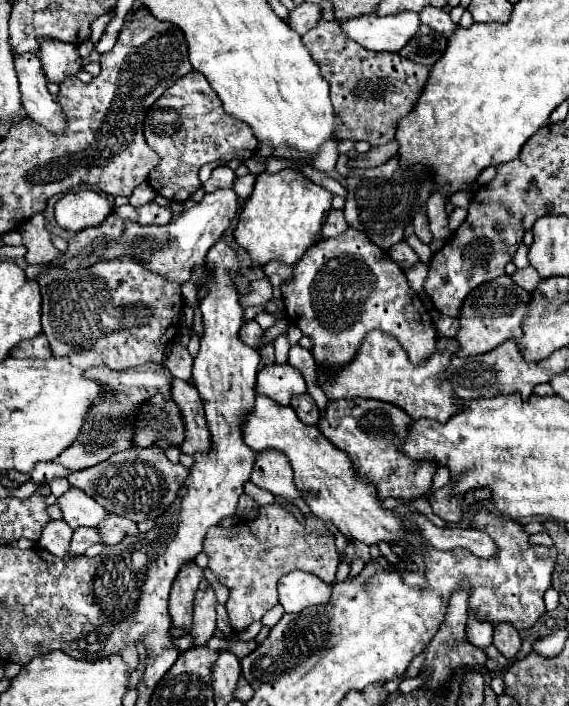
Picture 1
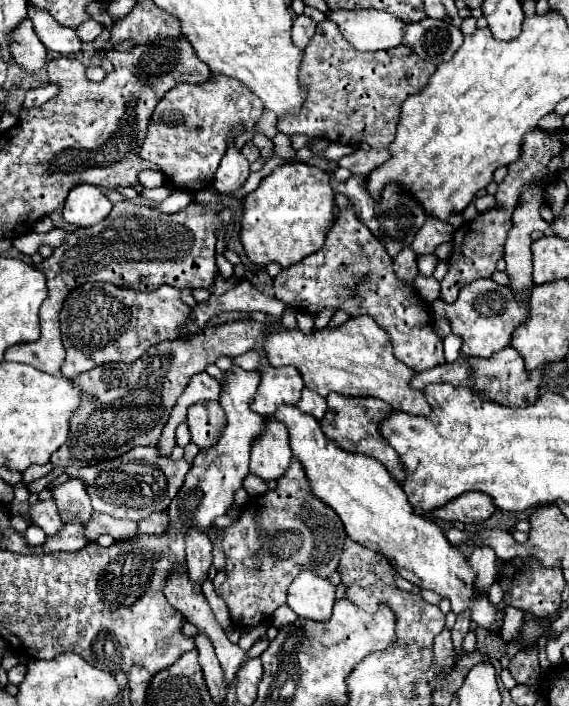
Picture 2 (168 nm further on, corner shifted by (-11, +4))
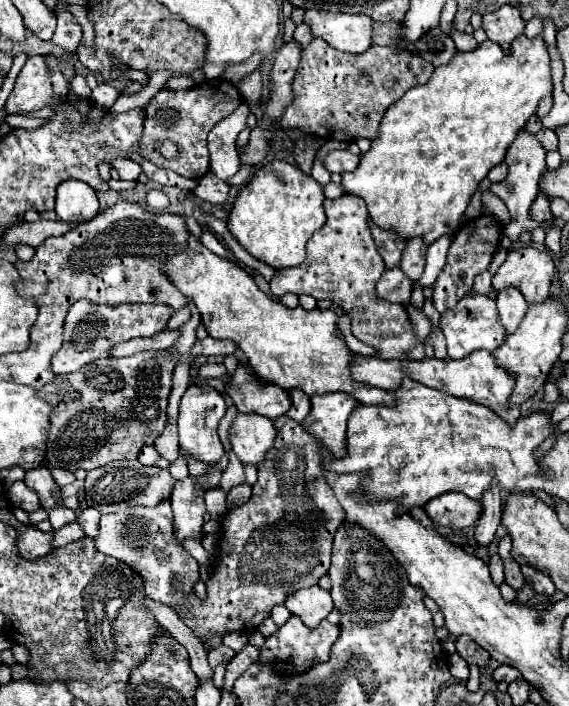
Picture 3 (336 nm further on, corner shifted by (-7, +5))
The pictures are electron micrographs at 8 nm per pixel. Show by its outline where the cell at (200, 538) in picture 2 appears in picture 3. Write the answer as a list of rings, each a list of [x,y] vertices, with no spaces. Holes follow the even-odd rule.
[[[191,478],[179,480],[171,492],[171,506],[175,514],[173,526],[179,544],[183,544],[189,538],[203,538],[203,494],[203,488],[199,488],[199,484],[195,484]]]

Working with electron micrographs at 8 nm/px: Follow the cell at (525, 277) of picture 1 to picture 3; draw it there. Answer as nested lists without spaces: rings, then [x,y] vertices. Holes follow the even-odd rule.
[[[483,272],[475,278],[475,284],[473,284],[473,290],[477,294],[493,294],[493,276],[489,272]]]

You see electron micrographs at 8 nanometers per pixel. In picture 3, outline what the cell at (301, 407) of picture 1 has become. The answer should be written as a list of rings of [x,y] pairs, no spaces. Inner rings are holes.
[[[293,388],[289,394],[291,394],[293,406],[291,406],[291,410],[287,412],[287,416],[291,416],[291,418],[297,420],[297,422],[303,422],[303,420],[307,418],[307,414],[311,412],[311,400],[309,400],[309,396],[307,396],[303,390],[299,390],[299,388]]]

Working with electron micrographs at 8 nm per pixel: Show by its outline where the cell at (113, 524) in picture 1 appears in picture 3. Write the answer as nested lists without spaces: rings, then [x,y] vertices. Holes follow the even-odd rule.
[[[71,522],[67,526],[63,526],[61,530],[55,532],[55,540],[53,540],[53,548],[59,548],[59,546],[65,546],[69,542],[75,542],[75,540],[81,540],[85,536],[85,530],[77,524],[77,522]]]

